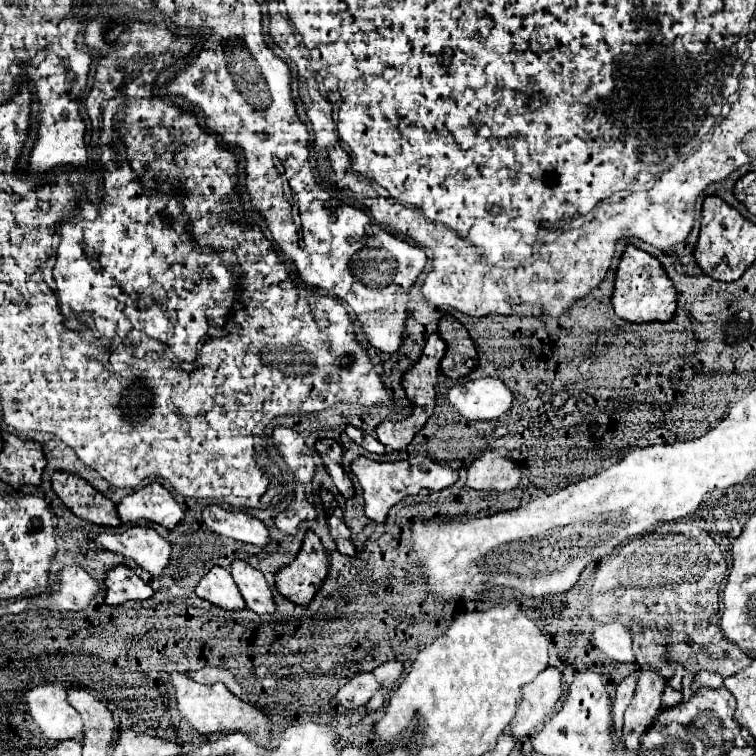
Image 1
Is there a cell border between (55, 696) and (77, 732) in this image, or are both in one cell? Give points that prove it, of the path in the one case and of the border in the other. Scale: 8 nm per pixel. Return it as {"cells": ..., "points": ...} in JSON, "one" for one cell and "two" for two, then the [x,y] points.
{"cells":"one","points":[[59,717]]}

